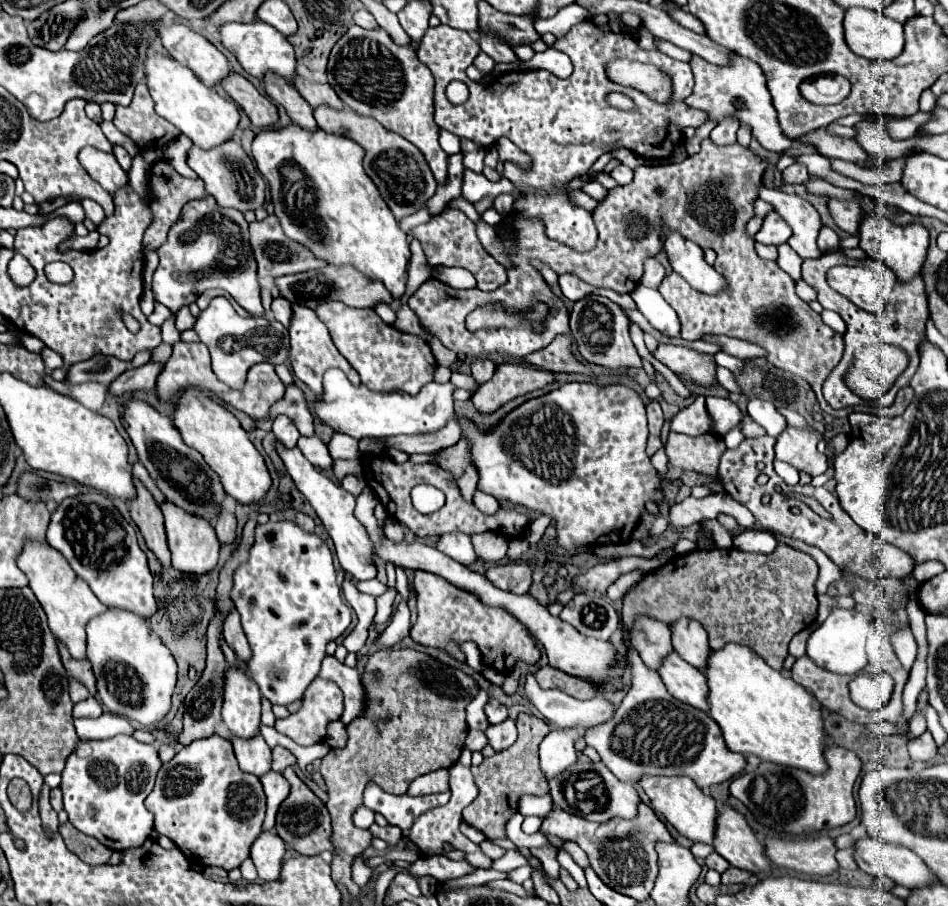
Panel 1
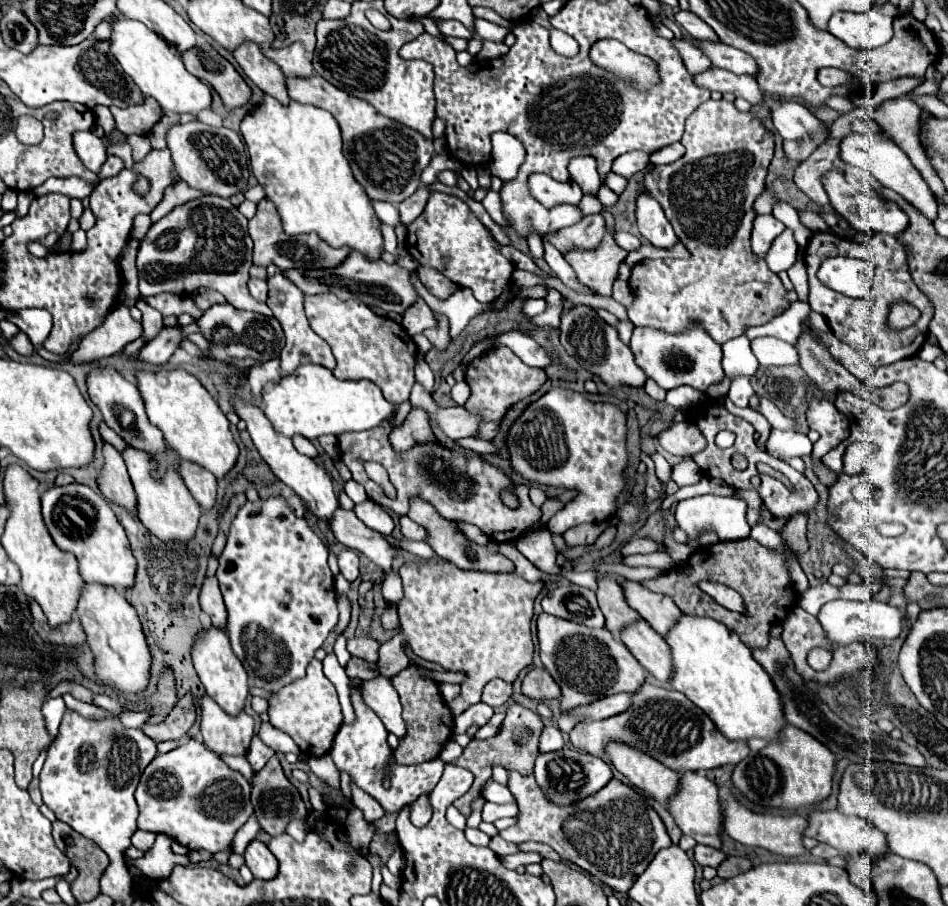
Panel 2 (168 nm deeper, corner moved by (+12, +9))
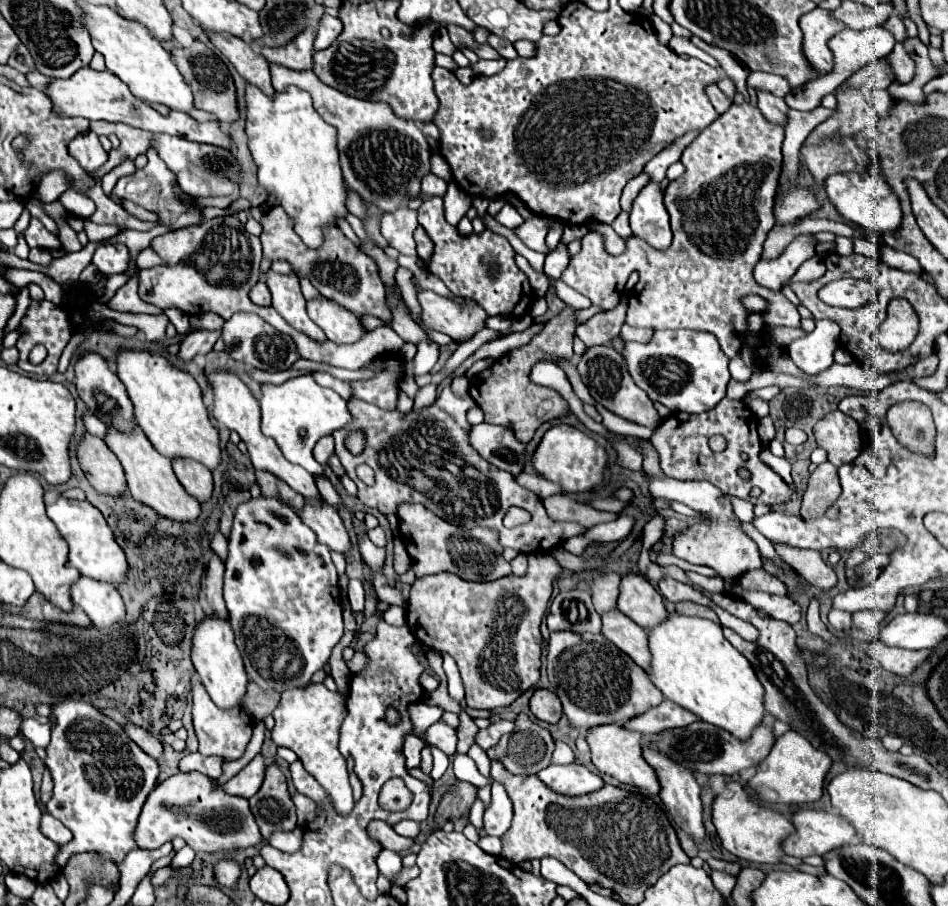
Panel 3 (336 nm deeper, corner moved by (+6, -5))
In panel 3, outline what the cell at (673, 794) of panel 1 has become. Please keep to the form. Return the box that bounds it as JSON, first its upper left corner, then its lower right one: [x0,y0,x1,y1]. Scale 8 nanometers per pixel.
[587,724,661,796]

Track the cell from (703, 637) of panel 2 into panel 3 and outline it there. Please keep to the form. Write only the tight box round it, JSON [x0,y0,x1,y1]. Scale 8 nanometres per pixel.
[649,614,765,740]

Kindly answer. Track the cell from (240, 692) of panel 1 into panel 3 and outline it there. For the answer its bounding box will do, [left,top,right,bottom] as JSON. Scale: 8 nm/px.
[191,618,247,710]

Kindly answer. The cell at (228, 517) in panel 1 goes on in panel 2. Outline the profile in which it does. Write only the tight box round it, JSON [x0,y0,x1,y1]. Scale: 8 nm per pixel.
[179,460,217,508]

